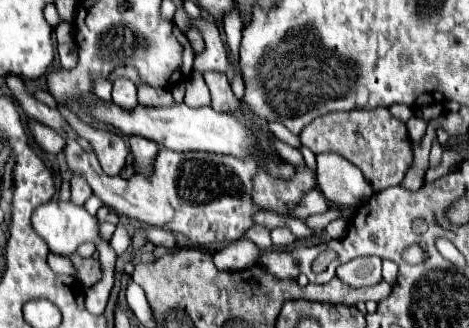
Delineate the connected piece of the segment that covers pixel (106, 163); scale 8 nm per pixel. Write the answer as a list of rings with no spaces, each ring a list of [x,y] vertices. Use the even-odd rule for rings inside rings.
[[[60,108],[60,112],[64,114],[64,118],[68,118],[68,124],[82,138],[88,138],[88,142],[92,142],[92,148],[96,150],[96,156],[100,160],[102,170],[108,176],[118,176],[124,168],[124,158],[128,158],[128,152],[130,152],[126,142],[116,132],[108,132],[108,130],[88,126],[86,122],[82,122],[76,114],[72,114],[66,108]]]

